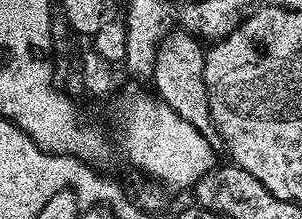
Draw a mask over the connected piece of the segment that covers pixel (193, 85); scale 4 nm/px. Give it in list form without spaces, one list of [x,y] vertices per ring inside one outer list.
[[[184,29],[170,30],[157,49],[157,60],[153,63],[151,80],[157,85],[156,94],[161,102],[171,105],[171,109],[175,109],[175,113],[179,113],[183,121],[195,125],[199,133],[213,137],[217,135],[217,126],[211,117],[211,105],[205,84],[206,48],[200,47],[196,42],[200,43]]]

